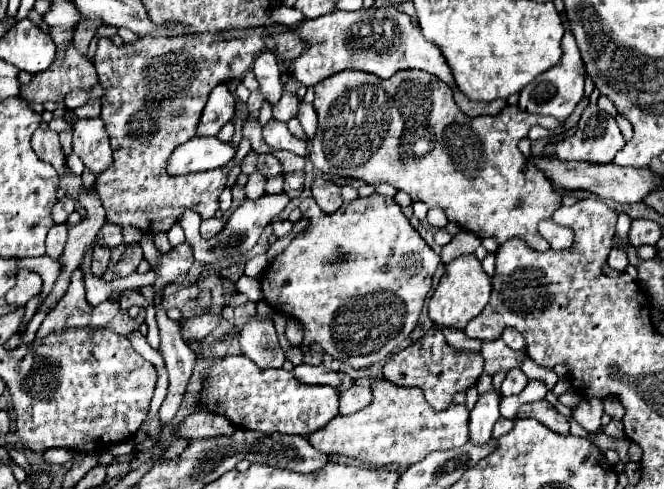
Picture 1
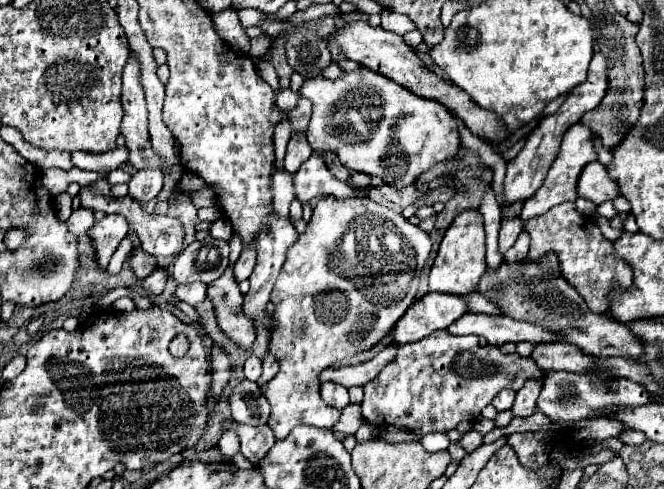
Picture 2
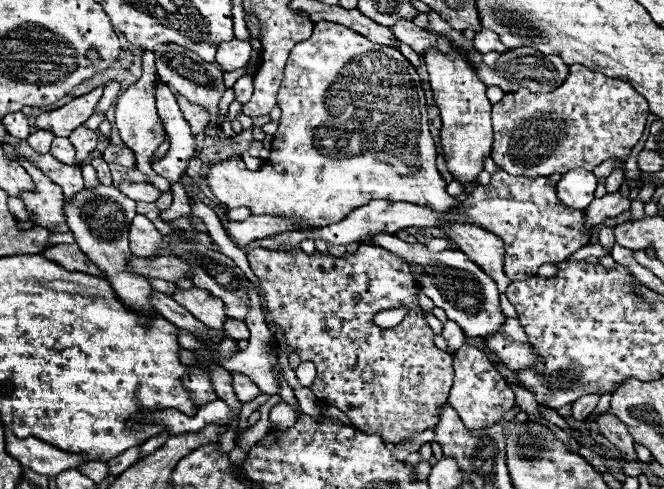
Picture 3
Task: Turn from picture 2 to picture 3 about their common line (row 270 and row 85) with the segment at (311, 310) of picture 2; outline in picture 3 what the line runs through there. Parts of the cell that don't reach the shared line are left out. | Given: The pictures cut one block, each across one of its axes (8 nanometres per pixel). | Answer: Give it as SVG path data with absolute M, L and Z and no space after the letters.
M320 20L314 26L314 34L304 40L298 42L286 62L284 68L284 78L282 78L282 86L278 90L278 106L282 108L282 116L280 116L280 126L272 138L272 152L268 156L268 166L262 166L260 170L249 170L241 157L230 158L224 160L220 164L214 164L208 174L206 174L206 182L210 186L210 190L214 192L214 196L226 204L228 208L240 208L240 206L248 206L252 210L254 216L266 212L270 216L290 216L292 220L298 220L304 226L312 226L312 228L320 228L320 226L330 226L336 224L340 220L344 220L352 210L368 204L370 200L390 200L390 202L414 202L418 206L428 206L436 212L446 212L450 208L456 208L458 202L446 194L446 182L442 180L440 172L436 170L436 144L432 140L432 134L428 130L428 116L426 116L426 98L424 98L424 90L418 78L416 68L394 48L390 46L382 46L382 44L374 44L370 40L366 40L364 36L360 36L358 32L344 28L340 24L334 22L326 22Z

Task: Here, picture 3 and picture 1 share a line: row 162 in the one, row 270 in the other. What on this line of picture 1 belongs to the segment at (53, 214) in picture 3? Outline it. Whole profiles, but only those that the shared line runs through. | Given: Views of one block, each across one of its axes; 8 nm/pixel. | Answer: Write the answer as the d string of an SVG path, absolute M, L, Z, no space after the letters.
M20 270L16 278L16 286L6 294L8 304L24 306L30 298L34 298L42 288L42 278L36 272L30 270Z

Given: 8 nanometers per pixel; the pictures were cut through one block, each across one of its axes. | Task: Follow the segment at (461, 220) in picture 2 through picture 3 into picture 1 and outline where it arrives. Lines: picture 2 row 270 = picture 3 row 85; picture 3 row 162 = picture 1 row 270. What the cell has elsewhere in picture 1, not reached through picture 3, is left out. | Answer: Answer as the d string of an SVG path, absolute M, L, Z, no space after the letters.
M460 256L454 262L446 264L446 274L442 276L438 288L434 290L430 304L428 304L428 316L434 320L440 328L456 328L464 330L466 324L476 318L488 304L492 292L492 282L486 276L486 272L480 266L480 260L476 256Z

